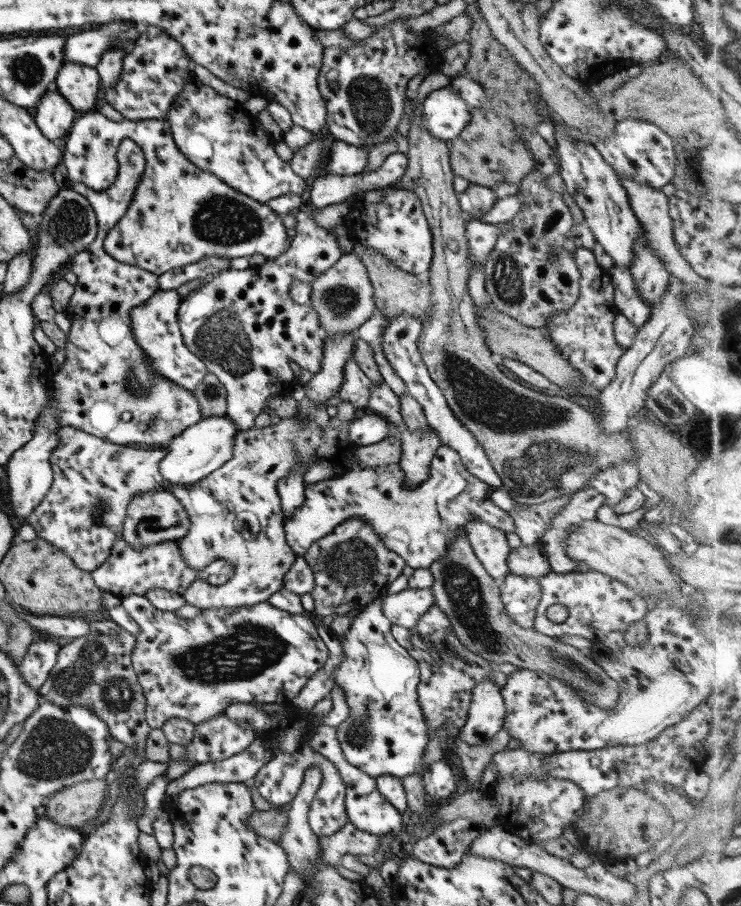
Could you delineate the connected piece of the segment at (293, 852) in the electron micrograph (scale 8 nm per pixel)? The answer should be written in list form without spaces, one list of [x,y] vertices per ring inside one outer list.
[[[305,769],[303,783],[286,807],[287,826],[277,843],[286,854],[288,871],[290,869],[298,874],[306,872],[310,864],[320,856],[318,837],[310,830],[306,815],[321,778],[319,769]]]

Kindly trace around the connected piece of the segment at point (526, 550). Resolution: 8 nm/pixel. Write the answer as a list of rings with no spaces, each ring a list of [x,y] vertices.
[[[539,542],[529,546],[520,543],[517,548],[511,548],[505,564],[509,574],[530,576],[536,579],[551,572],[546,554]]]

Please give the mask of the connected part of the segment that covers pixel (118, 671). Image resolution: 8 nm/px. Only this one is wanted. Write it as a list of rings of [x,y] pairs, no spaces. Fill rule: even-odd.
[[[106,616],[88,623],[89,632],[61,642],[55,664],[42,682],[38,694],[41,700],[60,707],[89,707],[107,725],[110,737],[136,750],[145,761],[144,742],[150,731],[144,715],[145,697],[128,661],[136,638]]]

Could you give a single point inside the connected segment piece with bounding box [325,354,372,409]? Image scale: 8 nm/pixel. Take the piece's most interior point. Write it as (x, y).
(354, 389)

